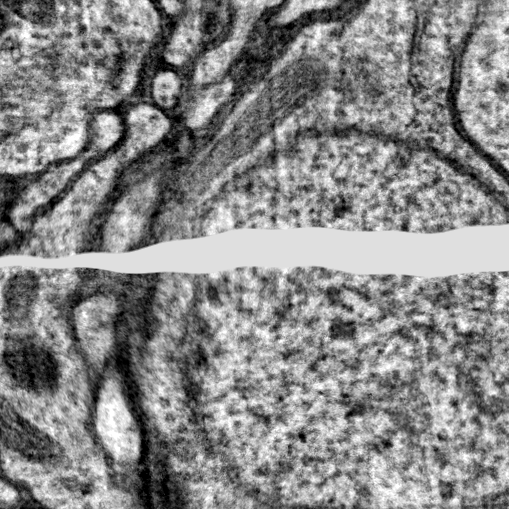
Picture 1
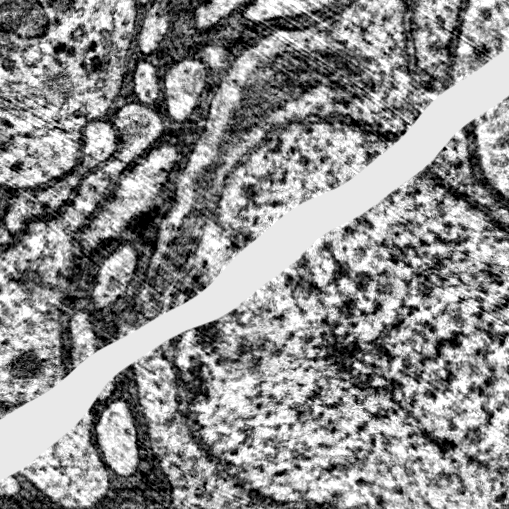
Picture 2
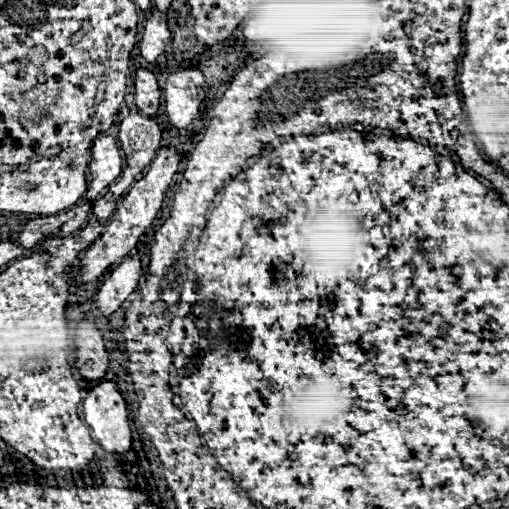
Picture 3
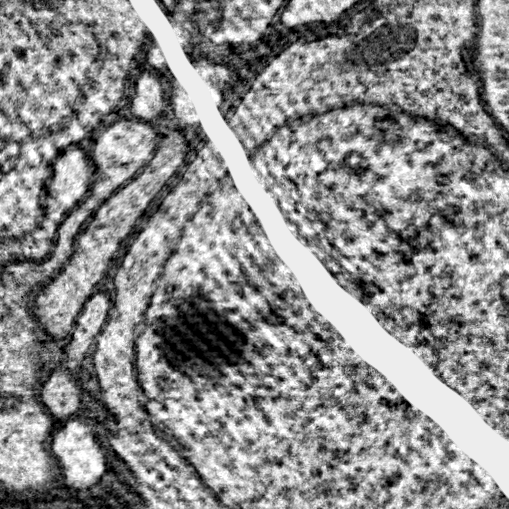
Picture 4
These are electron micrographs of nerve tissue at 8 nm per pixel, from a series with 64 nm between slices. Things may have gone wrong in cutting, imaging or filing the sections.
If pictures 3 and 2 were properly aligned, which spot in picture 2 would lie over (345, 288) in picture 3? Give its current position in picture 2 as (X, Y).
(363, 295)

